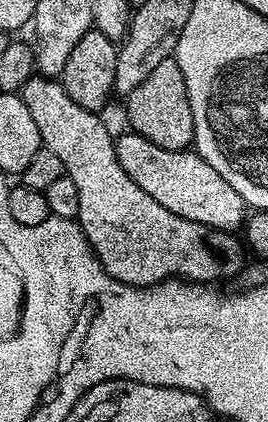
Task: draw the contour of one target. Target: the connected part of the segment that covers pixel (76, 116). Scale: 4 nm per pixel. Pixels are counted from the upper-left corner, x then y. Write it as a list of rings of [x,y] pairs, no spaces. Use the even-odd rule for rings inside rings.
[[[36,73],[24,83],[18,94],[22,101],[26,101],[26,109],[30,109],[34,125],[38,125],[42,146],[58,156],[64,166],[64,174],[74,181],[78,189],[76,219],[105,273],[131,287],[152,287],[165,279],[183,279],[205,285],[219,284],[219,279],[235,280],[246,262],[246,247],[241,236],[190,221],[178,213],[170,213],[170,209],[158,205],[150,193],[138,189],[138,185],[126,177],[126,169],[118,165],[113,132],[108,132],[107,125],[100,120],[97,112],[82,109],[82,105],[78,105],[78,101],[66,93],[63,82]]]

